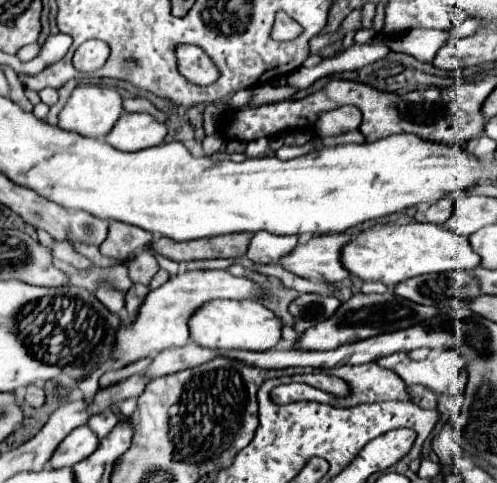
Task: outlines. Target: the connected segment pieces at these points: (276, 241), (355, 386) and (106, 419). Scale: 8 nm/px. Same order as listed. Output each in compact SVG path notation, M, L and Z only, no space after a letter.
M260 232L252 236L246 256L256 264L274 264L278 262L280 256L288 254L296 244L298 238L284 238L284 236Z
M368 362L362 366L336 366L324 372L344 378L350 384L352 396L344 398L344 404L348 408L358 406L358 404L408 398L404 380L392 370L380 368L376 362Z
M104 410L102 414L96 414L96 418L88 420L88 426L96 432L98 440L106 438L110 434L110 430L116 426L116 416L110 410Z

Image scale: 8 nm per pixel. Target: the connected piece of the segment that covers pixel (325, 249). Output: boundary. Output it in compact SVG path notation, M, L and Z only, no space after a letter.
M346 234L312 236L306 244L298 244L292 254L280 258L280 266L300 278L320 282L340 282L348 276L340 262L340 250L348 242Z

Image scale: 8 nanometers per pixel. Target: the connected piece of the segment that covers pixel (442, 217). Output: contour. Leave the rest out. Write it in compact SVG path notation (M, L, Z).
M444 196L440 198L438 202L430 204L428 208L418 208L414 220L418 222L434 222L434 224L444 224L450 216L452 216L452 206L454 206L454 200L450 196Z

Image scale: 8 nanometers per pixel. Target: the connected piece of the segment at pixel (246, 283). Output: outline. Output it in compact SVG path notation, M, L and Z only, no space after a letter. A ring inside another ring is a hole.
M194 270L194 272L180 272L172 276L166 284L156 290L150 290L146 300L142 302L136 318L132 322L122 322L116 330L116 342L112 348L112 360L116 368L128 366L148 356L156 356L160 350L184 346L188 342L188 318L190 314L200 308L204 302L216 298L256 298L260 296L260 286L254 284L250 278L236 278L226 270Z

